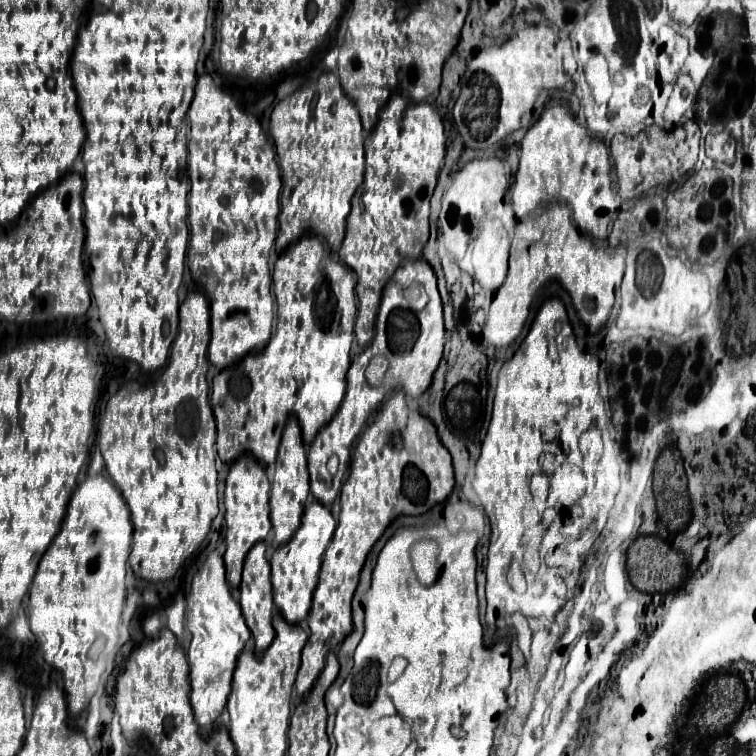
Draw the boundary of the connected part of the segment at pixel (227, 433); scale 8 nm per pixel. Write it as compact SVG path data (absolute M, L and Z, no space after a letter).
M304 235L278 255L272 275L272 291L276 299L276 325L272 337L262 351L238 359L236 363L218 371L212 379L210 403L218 427L216 449L222 461L234 461L248 451L258 461L268 465L276 459L280 435L290 415L300 421L304 441L310 443L322 425L328 423L328 419L336 413L346 393L346 371L350 367L350 347L354 341L354 287L356 277L352 269L338 261L316 235Z

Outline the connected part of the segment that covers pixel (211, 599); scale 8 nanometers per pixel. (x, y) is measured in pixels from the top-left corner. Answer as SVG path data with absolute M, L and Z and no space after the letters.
M216 549L206 555L204 563L196 569L196 575L192 579L190 593L186 597L186 627L192 633L192 641L186 653L190 665L190 687L192 687L190 703L202 733L208 733L212 731L214 723L218 721L218 717L226 707L236 659L244 649L244 645L248 643L248 639L252 637L250 629L244 623L240 605L230 593L224 561Z

